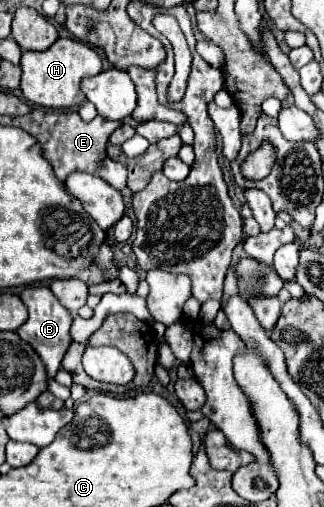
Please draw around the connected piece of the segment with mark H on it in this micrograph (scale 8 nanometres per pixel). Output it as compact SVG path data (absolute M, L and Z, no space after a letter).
M58 38L52 44L52 48L44 50L44 52L24 52L20 68L22 68L20 88L22 88L24 98L30 104L60 110L60 108L80 106L86 100L86 96L80 90L80 80L100 74L102 72L102 58L92 46L88 46L80 40Z

